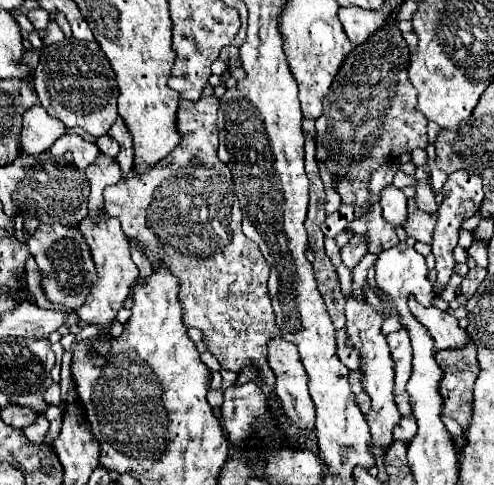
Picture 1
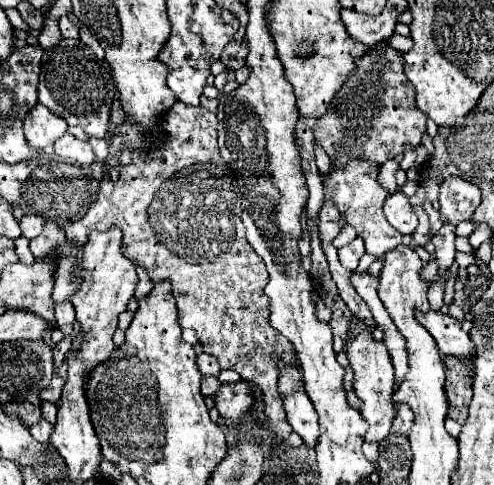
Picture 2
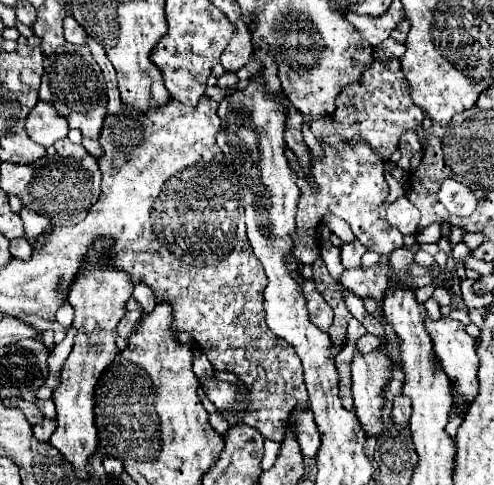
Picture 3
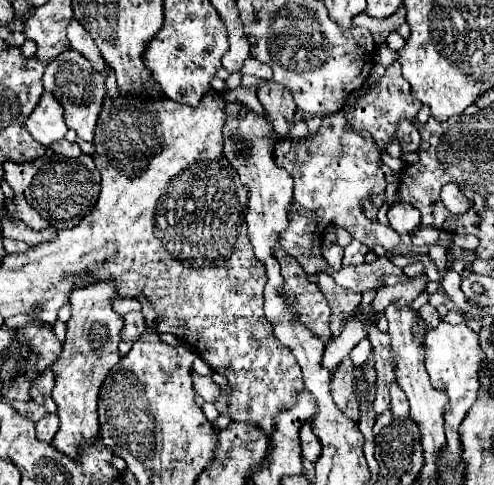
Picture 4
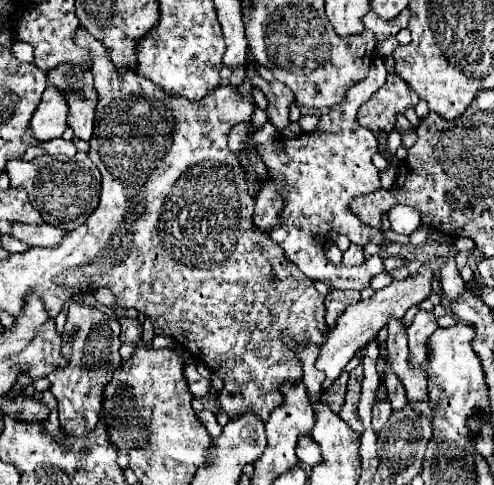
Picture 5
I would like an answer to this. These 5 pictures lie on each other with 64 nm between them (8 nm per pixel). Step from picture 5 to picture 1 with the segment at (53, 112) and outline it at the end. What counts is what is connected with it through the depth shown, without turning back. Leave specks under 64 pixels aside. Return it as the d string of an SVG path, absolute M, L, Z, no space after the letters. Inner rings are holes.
M32 106L28 112L24 112L24 128L20 132L22 154L40 154L48 150L64 132L64 124L52 118L44 106Z

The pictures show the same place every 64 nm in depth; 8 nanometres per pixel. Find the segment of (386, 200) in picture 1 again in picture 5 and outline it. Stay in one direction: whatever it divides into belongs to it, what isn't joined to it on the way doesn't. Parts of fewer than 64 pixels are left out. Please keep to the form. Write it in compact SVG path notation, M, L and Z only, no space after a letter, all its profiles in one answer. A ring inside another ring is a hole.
M396 206L388 212L392 230L398 234L412 234L420 226L420 212L412 206Z

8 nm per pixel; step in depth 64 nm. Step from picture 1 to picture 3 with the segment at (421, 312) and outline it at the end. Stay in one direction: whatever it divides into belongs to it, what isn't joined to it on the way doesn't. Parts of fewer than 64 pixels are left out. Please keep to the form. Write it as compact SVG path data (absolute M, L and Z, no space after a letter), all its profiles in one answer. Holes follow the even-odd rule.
M440 316L438 320L424 320L424 328L428 330L432 344L434 344L434 354L440 360L440 366L444 368L444 372L448 374L448 378L452 378L458 386L458 392L462 394L464 400L472 402L476 392L478 392L478 380L476 380L476 372L478 372L478 356L476 356L476 340L464 332L464 324L448 318L448 316Z

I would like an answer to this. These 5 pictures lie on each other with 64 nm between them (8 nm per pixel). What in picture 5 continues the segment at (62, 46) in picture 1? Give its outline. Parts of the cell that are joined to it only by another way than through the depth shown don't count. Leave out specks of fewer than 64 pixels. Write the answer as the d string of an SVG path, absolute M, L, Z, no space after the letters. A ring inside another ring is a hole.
M60 64L60 68L52 68L46 78L62 92L68 104L68 126L78 138L88 142L92 138L98 100L90 68L72 68L72 64Z

